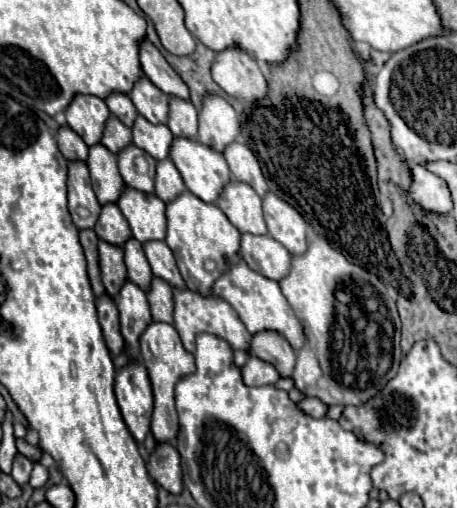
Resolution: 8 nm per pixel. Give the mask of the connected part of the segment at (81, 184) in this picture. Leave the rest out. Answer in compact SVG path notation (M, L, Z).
M80 161L68 163L68 209L78 229L94 229L102 211L92 191L88 167Z

